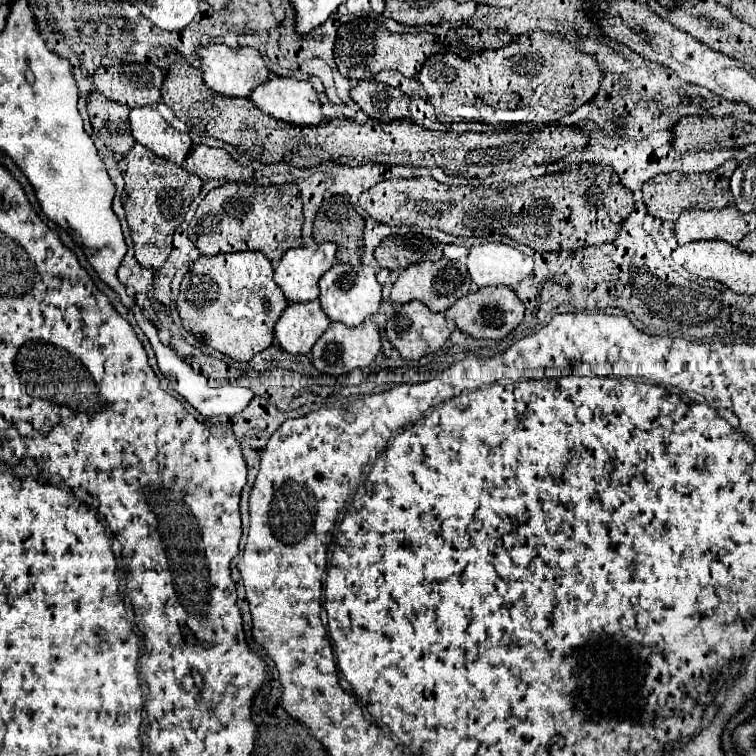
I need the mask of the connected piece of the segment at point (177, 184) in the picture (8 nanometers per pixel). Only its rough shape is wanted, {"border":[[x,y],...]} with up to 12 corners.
{"border":[[136,143],[118,169],[136,259],[160,269],[202,181]]}

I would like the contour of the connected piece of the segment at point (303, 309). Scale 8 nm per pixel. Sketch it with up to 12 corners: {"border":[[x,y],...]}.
{"border":[[320,301],[292,303],[274,337],[306,355],[328,325]]}

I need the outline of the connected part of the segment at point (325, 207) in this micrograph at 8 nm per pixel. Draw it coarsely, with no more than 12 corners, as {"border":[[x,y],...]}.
{"border":[[344,197],[322,203],[314,241],[338,245],[336,261],[358,261],[364,219]]}

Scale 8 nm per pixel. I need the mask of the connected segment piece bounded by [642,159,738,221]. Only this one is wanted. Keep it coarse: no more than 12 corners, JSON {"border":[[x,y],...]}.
{"border":[[726,161],[712,173],[656,175],[642,185],[646,211],[676,221],[684,209],[730,205]]}

